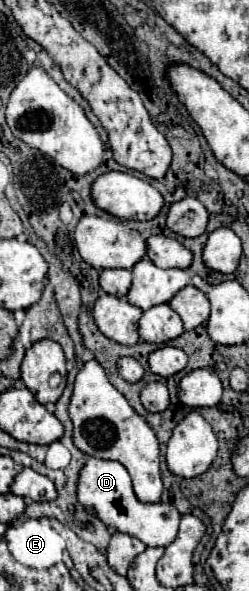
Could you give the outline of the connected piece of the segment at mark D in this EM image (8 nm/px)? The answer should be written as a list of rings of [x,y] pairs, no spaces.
[[[88,457],[86,465],[80,471],[78,479],[78,501],[86,507],[86,511],[94,513],[104,521],[106,527],[116,527],[122,533],[138,537],[148,547],[168,547],[176,535],[180,525],[180,513],[170,503],[142,503],[132,491],[132,481],[124,465],[118,461],[104,461],[96,457]]]

